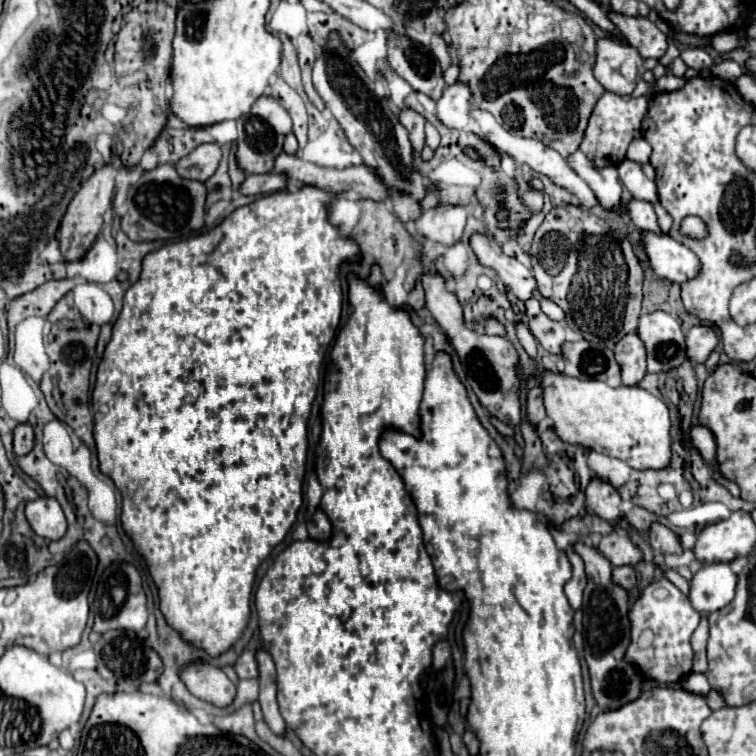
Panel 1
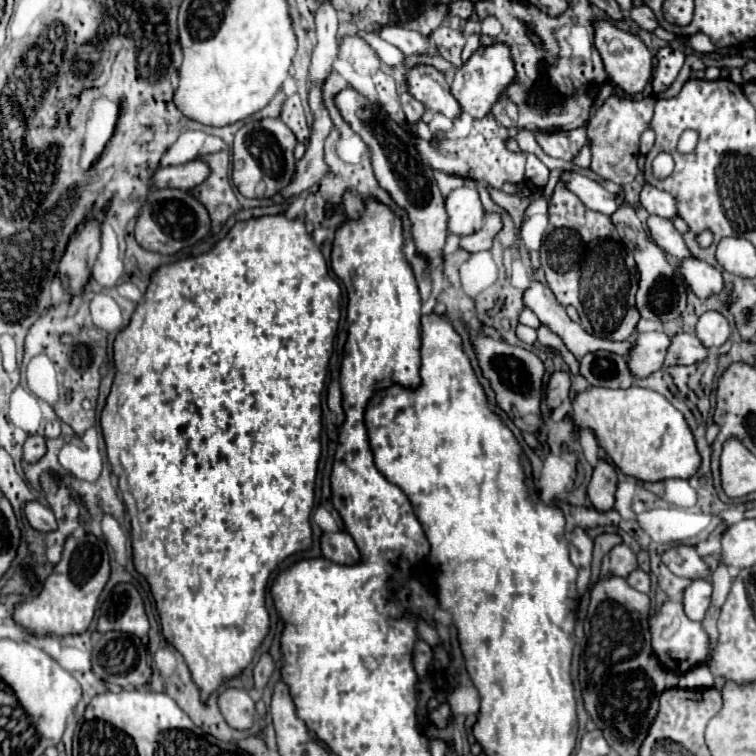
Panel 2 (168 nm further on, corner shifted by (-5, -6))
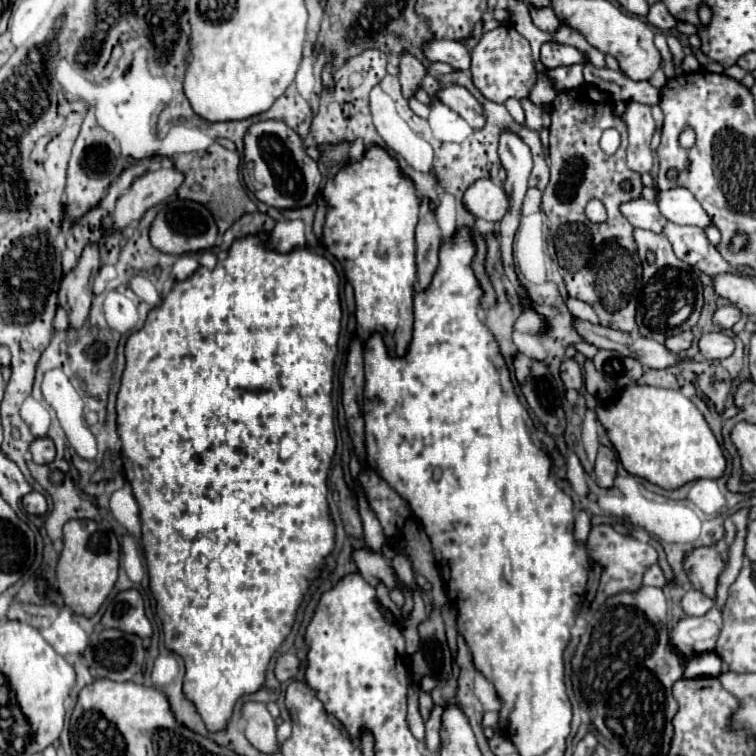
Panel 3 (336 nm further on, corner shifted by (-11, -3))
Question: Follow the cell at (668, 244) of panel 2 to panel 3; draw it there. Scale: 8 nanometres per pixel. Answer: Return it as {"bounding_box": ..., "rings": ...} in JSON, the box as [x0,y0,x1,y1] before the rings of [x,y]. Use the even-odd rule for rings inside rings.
{"bounding_box":[662,221,738,277],"rings":[[[668,221],[662,231],[668,241],[674,247],[674,253],[684,263],[704,271],[706,275],[714,277],[718,273],[738,273],[734,267],[730,267],[718,253],[714,245],[708,243],[704,229],[700,227],[688,227],[688,225],[676,225]]]}

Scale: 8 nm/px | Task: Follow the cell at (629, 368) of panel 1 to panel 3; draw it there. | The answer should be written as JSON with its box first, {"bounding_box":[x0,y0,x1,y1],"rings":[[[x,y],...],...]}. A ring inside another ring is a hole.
{"bounding_box":[666,331,692,353],"rings":[[[682,331],[682,333],[678,333],[678,335],[672,335],[672,337],[668,337],[666,339],[666,349],[668,351],[672,351],[672,353],[682,353],[682,351],[686,351],[688,347],[690,347],[690,343],[692,343],[692,333],[690,331]]]}

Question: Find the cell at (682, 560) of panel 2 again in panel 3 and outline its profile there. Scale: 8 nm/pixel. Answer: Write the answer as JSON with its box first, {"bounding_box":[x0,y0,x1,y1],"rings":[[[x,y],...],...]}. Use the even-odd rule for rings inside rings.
{"bounding_box":[684,547,724,597],"rings":[[[696,547],[684,559],[684,571],[690,583],[708,597],[716,595],[716,581],[722,569],[724,561],[714,547]]]}

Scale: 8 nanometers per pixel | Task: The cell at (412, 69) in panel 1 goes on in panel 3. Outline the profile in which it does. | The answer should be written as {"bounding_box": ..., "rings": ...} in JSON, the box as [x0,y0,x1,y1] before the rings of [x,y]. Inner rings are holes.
{"bounding_box":[436,85,484,129],"rings":[[[448,85],[438,89],[436,93],[438,101],[442,101],[446,107],[456,111],[470,127],[480,129],[484,125],[484,113],[482,105],[460,85]]]}

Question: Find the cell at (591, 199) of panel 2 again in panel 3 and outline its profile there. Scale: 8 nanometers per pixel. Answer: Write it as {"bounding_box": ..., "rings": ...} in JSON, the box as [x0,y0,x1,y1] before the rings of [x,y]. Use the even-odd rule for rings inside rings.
{"bounding_box":[620,197,666,233],"rings":[[[644,197],[626,201],[620,205],[620,213],[634,225],[634,227],[642,227],[642,229],[650,229],[656,233],[662,233],[662,227],[666,223],[664,215],[658,211],[656,203],[646,201]]]}

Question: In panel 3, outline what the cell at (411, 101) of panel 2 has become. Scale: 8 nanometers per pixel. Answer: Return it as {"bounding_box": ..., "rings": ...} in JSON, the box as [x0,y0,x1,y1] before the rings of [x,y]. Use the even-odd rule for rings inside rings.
{"bounding_box":[400,53,428,99],"rings":[[[404,53],[402,61],[400,61],[400,85],[402,85],[404,99],[410,99],[416,95],[416,91],[420,89],[420,81],[426,73],[428,71],[426,71],[424,63],[420,63],[416,57]]]}

